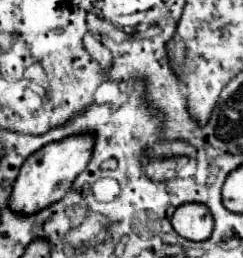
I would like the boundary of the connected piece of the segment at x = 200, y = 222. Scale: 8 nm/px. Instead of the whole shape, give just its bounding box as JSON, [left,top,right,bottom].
[172,204,214,242]

